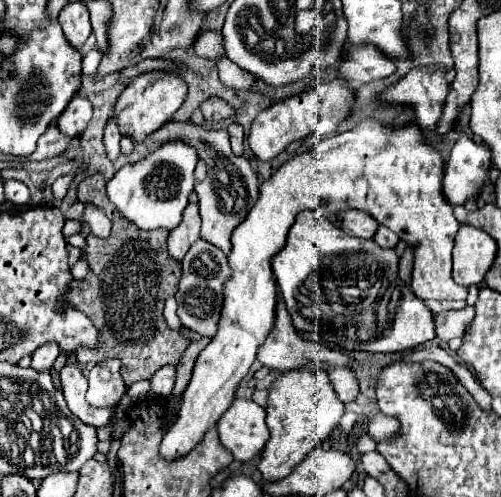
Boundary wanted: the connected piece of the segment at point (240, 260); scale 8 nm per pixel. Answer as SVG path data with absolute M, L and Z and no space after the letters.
M374 119L360 121L354 129L322 139L314 151L296 155L292 161L284 163L268 181L260 185L260 197L252 211L248 213L246 221L238 225L232 235L232 253L228 257L232 267L232 277L224 285L224 307L220 315L218 333L212 337L210 345L200 353L196 367L192 371L192 379L184 391L184 399L180 405L178 419L166 431L160 455L168 461L178 459L192 451L196 443L204 437L204 433L222 417L222 413L234 401L234 391L240 385L242 377L250 371L250 365L256 361L256 351L268 337L274 325L274 309L276 309L276 281L272 273L270 259L284 247L286 235L296 219L296 215L304 209L320 211L322 215L336 215L348 209L360 209L372 215L380 225L386 225L398 233L398 237L410 245L414 245L414 273L412 273L412 291L418 299L466 299L468 287L456 285L452 281L452 245L454 235L460 227L456 221L452 207L444 201L442 195L442 179L444 179L444 165L440 153L424 143L424 135L416 125L410 127L382 127Z

